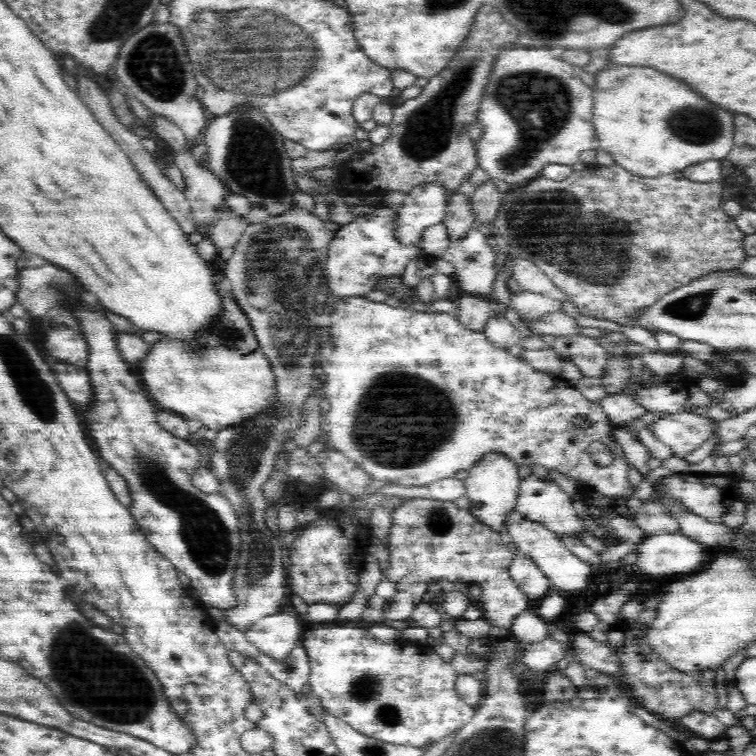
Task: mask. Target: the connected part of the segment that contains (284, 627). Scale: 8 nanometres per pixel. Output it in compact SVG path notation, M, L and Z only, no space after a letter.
M279 610L260 618L248 632L243 632L244 637L260 653L268 656L272 660L284 662L292 653L292 650L300 644L303 636L302 626L298 614L289 614Z

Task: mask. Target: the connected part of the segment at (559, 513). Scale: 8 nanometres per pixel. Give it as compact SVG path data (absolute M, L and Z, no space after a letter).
M536 475L520 479L520 490L518 490L518 500L516 500L515 510L526 520L543 523L546 528L549 528L559 536L576 536L578 532L584 530L584 521L578 519L573 499L570 495L564 493L560 486L556 486L554 479L538 479Z

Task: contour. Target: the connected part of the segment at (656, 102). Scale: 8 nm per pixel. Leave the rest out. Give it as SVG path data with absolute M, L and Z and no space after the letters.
M620 64L612 70L600 71L593 98L593 123L599 148L608 152L620 167L644 179L681 173L687 167L708 160L724 160L734 146L735 115L710 104L707 97L700 96L686 84L687 81L649 66Z

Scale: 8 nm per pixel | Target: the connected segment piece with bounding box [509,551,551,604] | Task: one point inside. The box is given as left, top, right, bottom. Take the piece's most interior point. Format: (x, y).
(530, 578)

